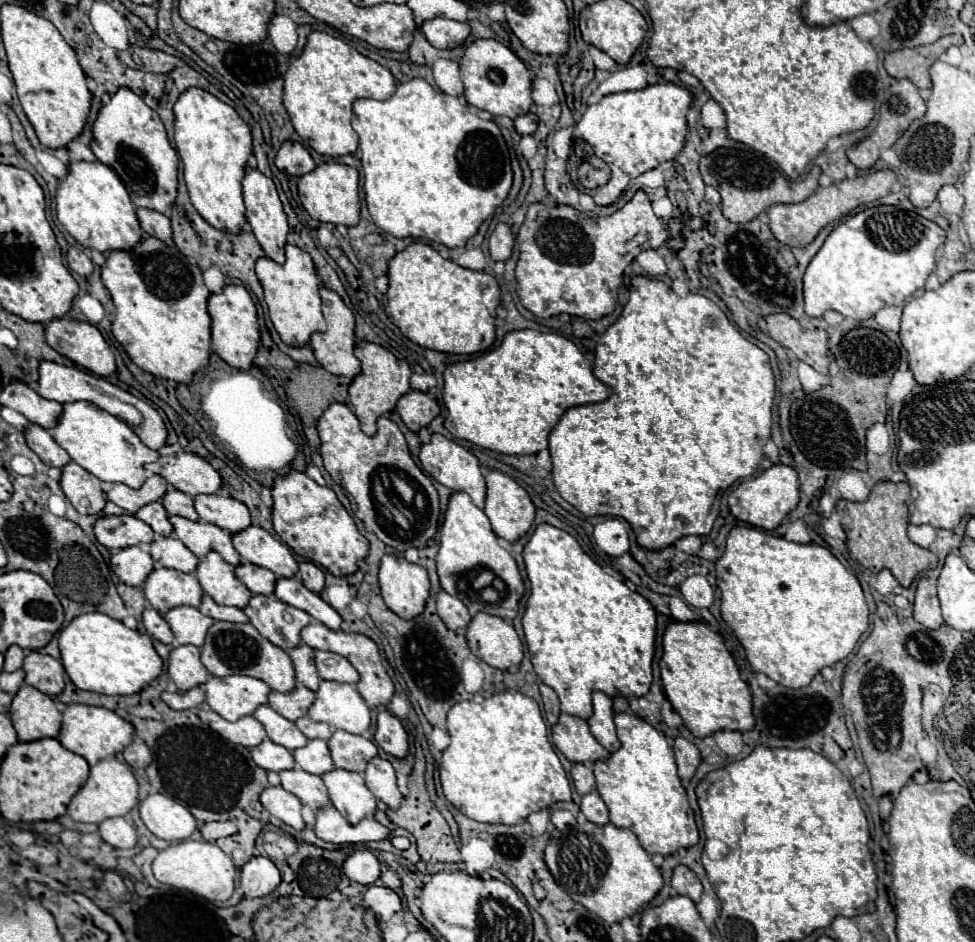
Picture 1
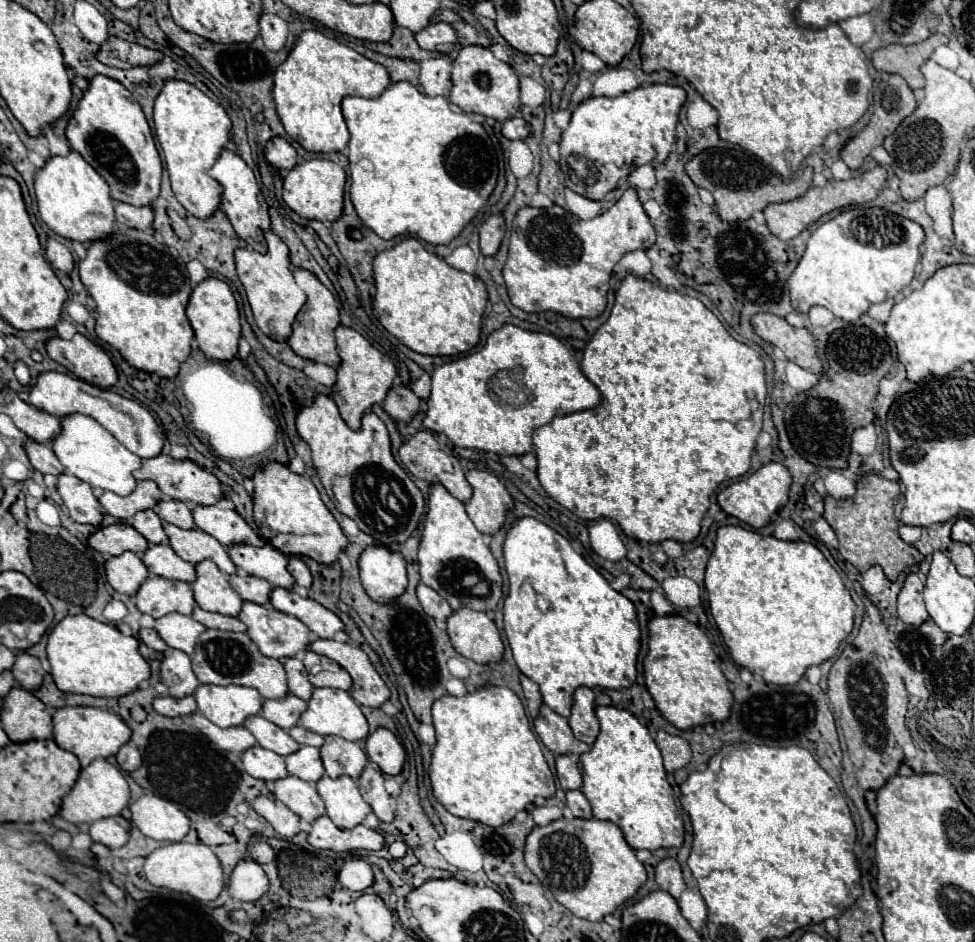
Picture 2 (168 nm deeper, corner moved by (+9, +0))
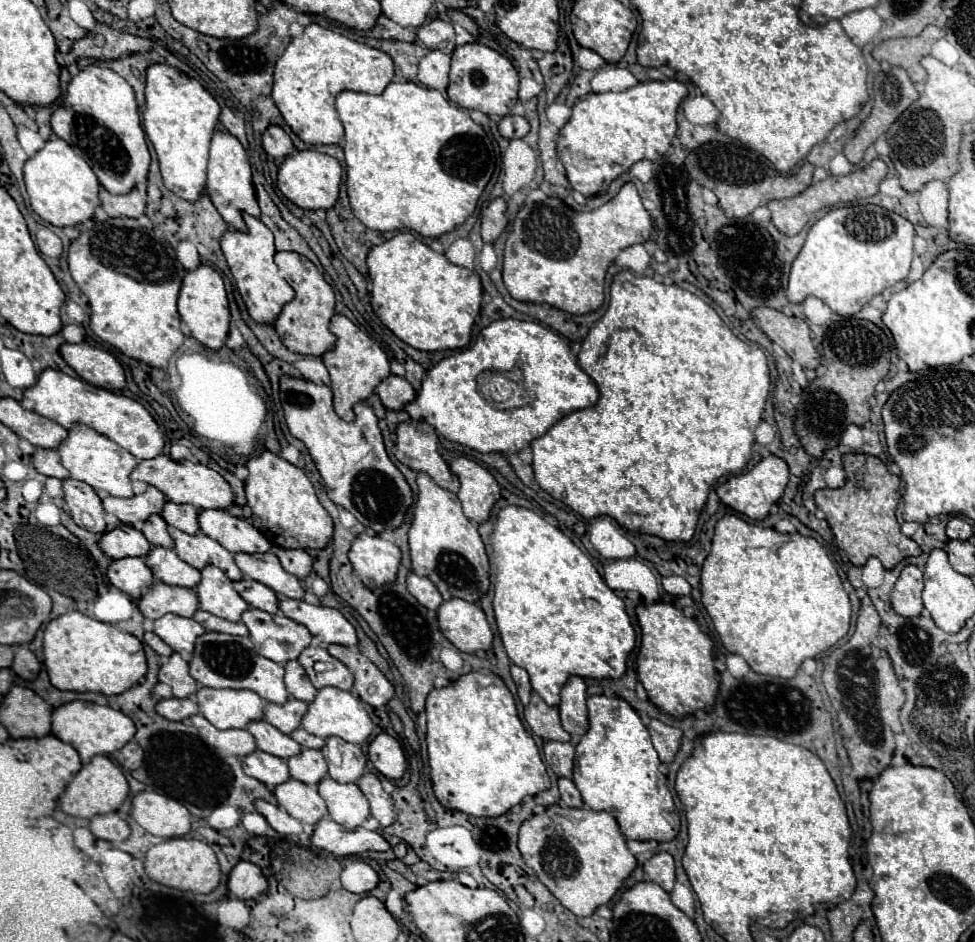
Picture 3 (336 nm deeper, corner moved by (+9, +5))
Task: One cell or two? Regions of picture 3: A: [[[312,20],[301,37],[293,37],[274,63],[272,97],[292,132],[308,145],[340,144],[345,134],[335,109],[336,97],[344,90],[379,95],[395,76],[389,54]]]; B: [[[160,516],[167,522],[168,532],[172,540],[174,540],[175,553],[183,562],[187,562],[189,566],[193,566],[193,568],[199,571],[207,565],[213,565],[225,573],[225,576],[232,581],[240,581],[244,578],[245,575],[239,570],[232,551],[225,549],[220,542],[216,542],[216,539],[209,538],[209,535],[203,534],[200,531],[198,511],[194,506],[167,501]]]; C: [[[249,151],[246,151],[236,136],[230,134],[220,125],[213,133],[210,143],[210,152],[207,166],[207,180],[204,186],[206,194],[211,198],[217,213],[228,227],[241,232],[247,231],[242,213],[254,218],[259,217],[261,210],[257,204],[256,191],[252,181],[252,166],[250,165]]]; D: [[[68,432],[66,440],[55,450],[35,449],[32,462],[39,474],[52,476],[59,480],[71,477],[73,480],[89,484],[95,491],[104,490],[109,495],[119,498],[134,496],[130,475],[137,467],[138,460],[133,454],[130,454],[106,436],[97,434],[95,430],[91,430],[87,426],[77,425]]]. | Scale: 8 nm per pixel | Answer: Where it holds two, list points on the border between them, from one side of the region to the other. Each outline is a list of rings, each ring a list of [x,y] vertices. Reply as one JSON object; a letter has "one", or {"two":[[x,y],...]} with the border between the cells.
{"A":"one","B":{"two":[[168,527],[172,525],[187,533],[200,531]]},"C":"one","D":{"two":[[55,450],[58,461],[70,476]]}}

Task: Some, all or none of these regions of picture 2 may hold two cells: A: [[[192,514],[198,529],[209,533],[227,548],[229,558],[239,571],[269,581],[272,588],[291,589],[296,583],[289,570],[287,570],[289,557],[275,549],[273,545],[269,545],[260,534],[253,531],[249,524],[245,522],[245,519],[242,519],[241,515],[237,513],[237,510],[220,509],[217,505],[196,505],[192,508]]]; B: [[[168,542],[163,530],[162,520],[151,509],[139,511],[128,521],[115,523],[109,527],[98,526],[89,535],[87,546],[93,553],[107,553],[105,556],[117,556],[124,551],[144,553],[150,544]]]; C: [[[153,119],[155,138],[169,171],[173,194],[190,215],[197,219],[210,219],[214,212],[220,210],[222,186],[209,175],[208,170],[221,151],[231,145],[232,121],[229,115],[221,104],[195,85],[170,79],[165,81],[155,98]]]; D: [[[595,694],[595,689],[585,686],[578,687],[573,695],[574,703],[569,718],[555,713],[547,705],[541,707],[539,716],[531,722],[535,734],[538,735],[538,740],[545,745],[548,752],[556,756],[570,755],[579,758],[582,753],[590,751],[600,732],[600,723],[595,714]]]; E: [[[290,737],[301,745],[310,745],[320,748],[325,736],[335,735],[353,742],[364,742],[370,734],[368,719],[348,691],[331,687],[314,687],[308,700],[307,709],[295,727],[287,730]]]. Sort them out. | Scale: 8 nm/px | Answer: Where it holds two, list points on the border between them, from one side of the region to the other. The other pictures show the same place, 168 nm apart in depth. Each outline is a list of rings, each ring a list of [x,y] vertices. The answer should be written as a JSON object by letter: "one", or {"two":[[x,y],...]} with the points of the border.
{"A":{"two":[[265,543],[261,545],[233,543],[226,547]]},"B":{"two":[[127,521],[138,532],[149,544]]},"C":"one","D":{"two":[[568,718],[568,725],[572,732],[590,746]]},"E":{"two":[[297,724],[311,730],[324,736]]}}

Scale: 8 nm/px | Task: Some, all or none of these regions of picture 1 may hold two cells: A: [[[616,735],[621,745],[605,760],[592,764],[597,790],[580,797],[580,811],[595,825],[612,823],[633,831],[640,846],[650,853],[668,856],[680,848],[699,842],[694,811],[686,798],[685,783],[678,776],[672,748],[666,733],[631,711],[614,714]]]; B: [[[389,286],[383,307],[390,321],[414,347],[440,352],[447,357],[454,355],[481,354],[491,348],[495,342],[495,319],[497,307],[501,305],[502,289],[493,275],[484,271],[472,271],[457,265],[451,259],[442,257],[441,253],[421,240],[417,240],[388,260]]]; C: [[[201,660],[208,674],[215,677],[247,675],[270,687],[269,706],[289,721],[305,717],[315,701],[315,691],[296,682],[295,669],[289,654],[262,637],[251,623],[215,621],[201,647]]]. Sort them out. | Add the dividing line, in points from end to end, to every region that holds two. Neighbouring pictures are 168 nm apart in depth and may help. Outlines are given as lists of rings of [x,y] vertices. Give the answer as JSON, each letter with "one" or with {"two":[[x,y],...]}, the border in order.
{"A":{"two":[[597,790],[607,809],[609,821]]},"B":"one","C":{"two":[[297,684],[287,692],[271,690]]}}

